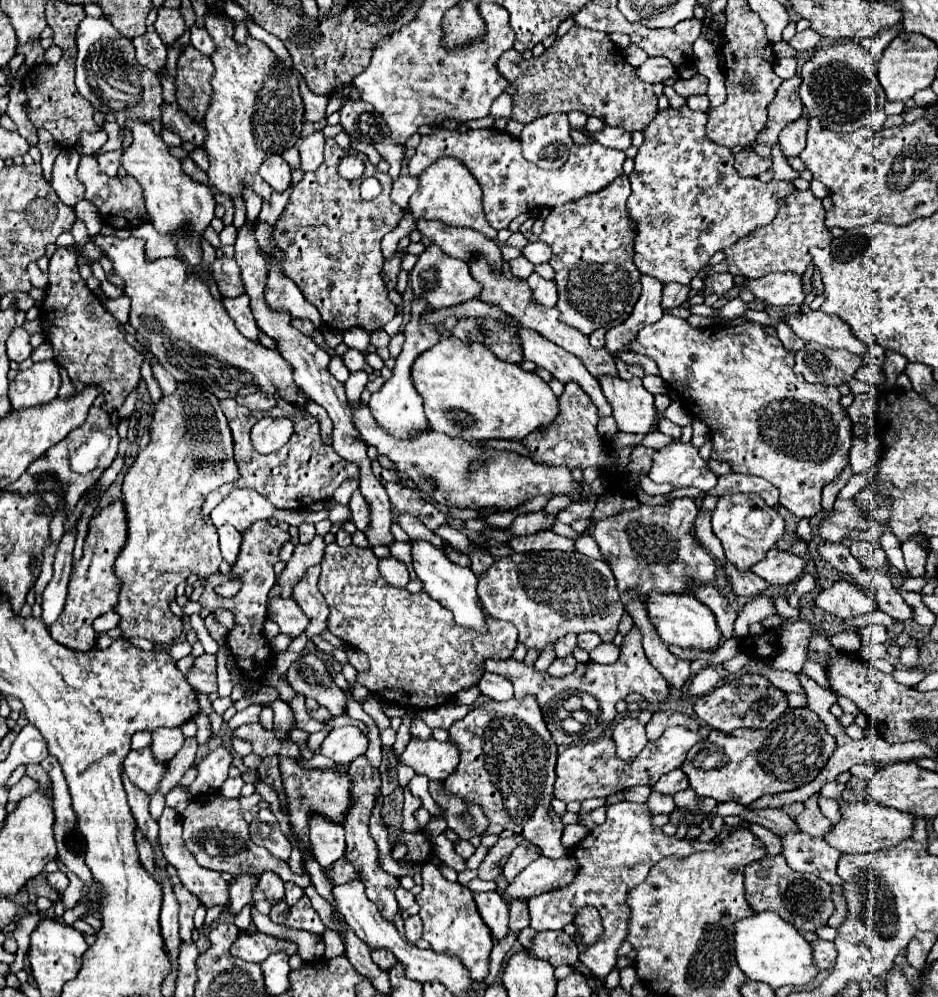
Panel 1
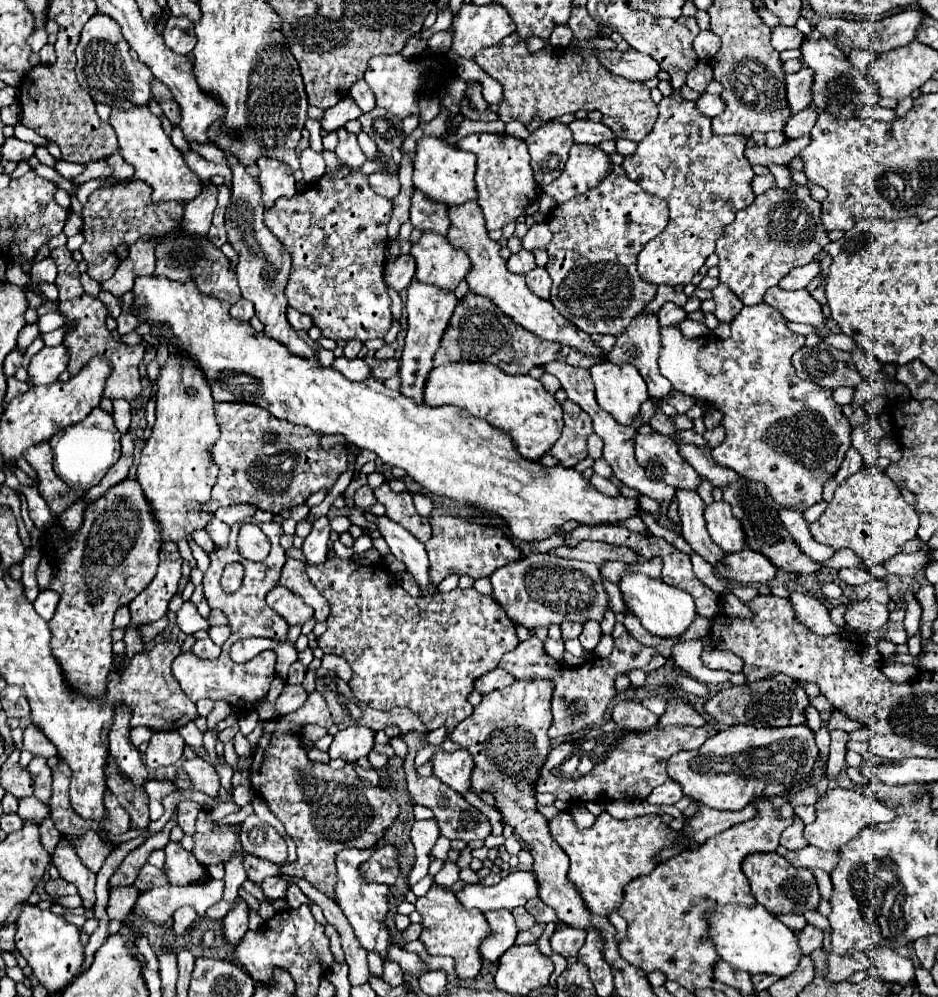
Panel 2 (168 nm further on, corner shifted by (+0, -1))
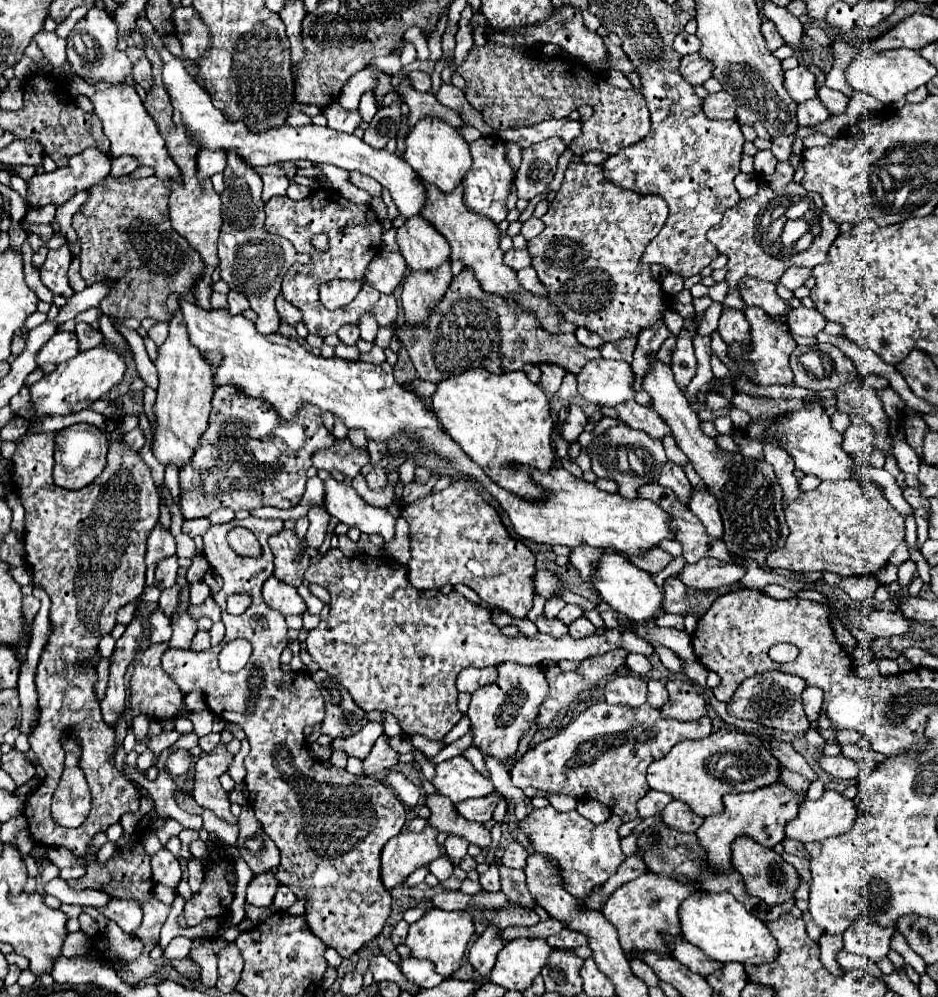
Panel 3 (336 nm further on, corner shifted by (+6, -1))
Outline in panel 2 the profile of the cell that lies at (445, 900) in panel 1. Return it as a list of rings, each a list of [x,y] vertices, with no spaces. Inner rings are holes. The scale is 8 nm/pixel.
[[[432,886],[426,896],[418,898],[416,910],[424,916],[424,920],[422,920],[422,928],[424,930],[422,930],[418,940],[426,946],[428,954],[454,958],[456,976],[460,980],[474,978],[482,968],[482,958],[480,958],[478,946],[490,932],[484,914],[480,910],[464,910],[458,904],[454,892],[448,892],[444,888],[440,888],[440,886]]]

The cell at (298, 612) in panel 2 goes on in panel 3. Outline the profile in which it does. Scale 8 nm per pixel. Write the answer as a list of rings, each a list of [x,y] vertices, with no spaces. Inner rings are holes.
[[[274,576],[270,580],[266,580],[266,584],[262,586],[262,598],[270,608],[278,610],[284,616],[306,612],[306,604],[300,598],[300,594],[296,592],[296,588],[280,582]]]

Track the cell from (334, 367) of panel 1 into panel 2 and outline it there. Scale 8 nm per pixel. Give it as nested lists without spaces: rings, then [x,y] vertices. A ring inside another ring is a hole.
[[[336,358],[334,364],[332,364],[336,370],[340,370],[344,376],[352,378],[352,380],[364,380],[371,375],[370,368],[366,366],[366,362],[362,358],[354,358],[354,360],[348,360],[348,358]]]

